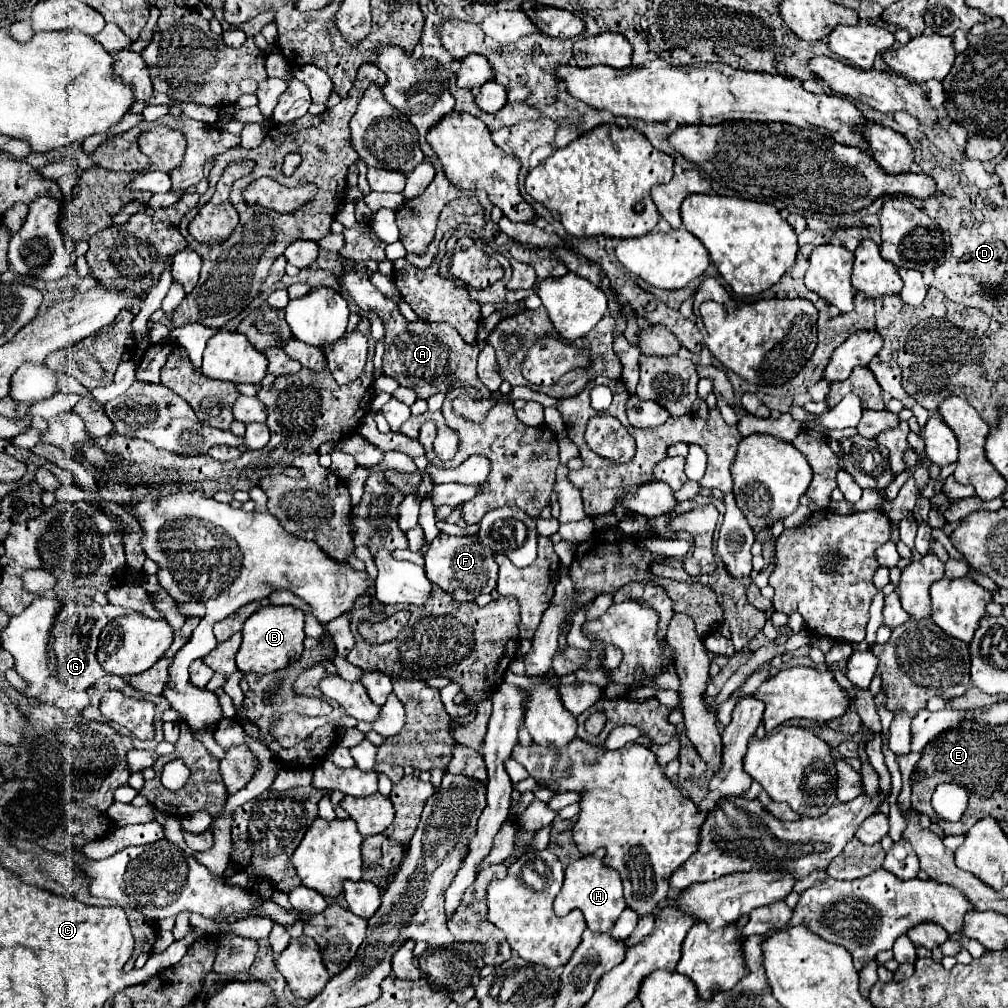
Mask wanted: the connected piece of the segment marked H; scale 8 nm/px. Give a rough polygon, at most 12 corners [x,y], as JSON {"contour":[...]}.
{"contour":[[606,851],[570,863],[554,913],[574,907],[596,933],[626,909]]}

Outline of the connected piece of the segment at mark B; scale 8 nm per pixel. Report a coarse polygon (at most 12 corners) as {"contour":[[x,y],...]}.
{"contour":[[264,605],[242,627],[240,673],[300,661],[304,613]]}

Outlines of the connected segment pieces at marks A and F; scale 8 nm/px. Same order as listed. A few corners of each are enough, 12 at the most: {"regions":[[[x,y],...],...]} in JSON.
{"regions":[[[364,271],[336,277],[358,315],[386,329],[384,373],[418,397],[474,387],[480,347],[442,323],[408,321]],[[438,535],[426,577],[456,601],[496,587],[478,537]]]}

